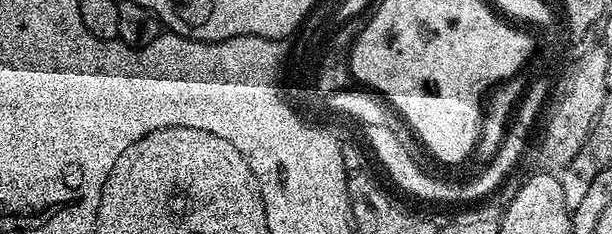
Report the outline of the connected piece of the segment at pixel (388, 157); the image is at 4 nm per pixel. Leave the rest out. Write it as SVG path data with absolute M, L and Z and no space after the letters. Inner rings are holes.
M533 80L531 85L525 90L523 98L520 99L518 106L515 109L514 114L507 126L507 131L504 132L504 140L501 143L501 147L497 151L497 155L493 159L493 167L488 169L487 174L483 175L483 178L479 178L475 174L471 176L472 186L466 186L462 189L455 189L450 186L447 178L435 179L432 175L427 175L422 168L416 164L415 154L411 150L402 147L398 137L395 135L394 130L390 129L384 131L386 128L380 124L367 124L363 128L364 139L366 140L367 146L371 146L376 143L375 149L371 151L371 154L380 151L380 156L375 159L378 164L381 159L384 159L383 163L379 165L382 167L385 163L388 163L387 169L383 170L383 174L386 176L389 171L392 174L389 175L388 179L396 175L397 188L402 189L408 195L413 195L416 199L425 199L428 203L463 203L464 205L475 204L476 201L472 198L472 195L476 195L480 200L488 197L491 191L496 191L504 183L504 178L511 173L516 167L516 162L524 155L524 146L528 143L528 134L532 131L532 126L536 123L536 114L540 111L540 106L543 105L544 99L549 94L549 90L541 88L541 82Z

